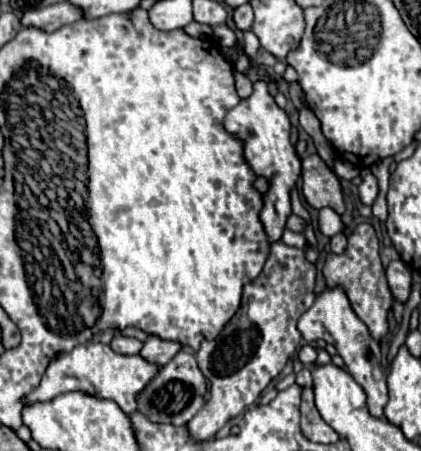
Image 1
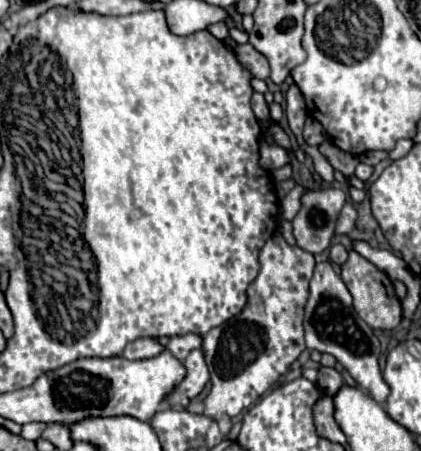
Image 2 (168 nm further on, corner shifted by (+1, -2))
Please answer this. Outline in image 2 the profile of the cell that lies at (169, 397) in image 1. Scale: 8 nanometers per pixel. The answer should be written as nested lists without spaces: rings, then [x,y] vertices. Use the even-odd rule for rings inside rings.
[[[194,349],[184,359],[184,365],[186,365],[184,381],[166,397],[166,403],[174,405],[174,407],[188,407],[188,403],[204,389],[204,385],[210,379],[202,349]]]

